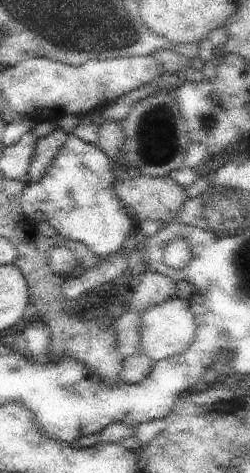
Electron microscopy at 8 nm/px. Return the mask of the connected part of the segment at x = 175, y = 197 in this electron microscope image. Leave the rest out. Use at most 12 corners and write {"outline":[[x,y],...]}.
{"outline":[[172,175],[131,178],[115,189],[135,220],[177,220],[187,191]]}

